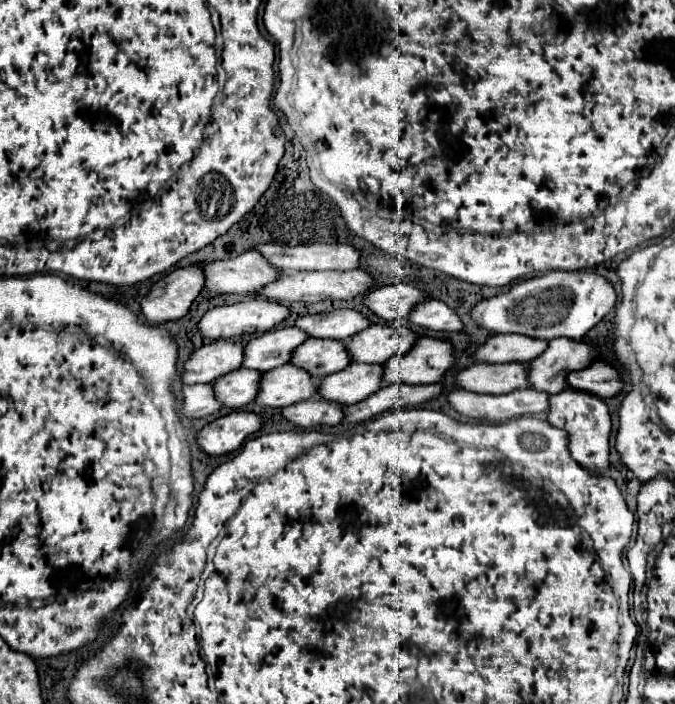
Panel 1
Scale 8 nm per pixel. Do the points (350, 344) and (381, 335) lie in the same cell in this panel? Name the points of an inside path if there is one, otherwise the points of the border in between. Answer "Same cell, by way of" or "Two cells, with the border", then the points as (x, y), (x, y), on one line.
Same cell, by way of (368, 345)

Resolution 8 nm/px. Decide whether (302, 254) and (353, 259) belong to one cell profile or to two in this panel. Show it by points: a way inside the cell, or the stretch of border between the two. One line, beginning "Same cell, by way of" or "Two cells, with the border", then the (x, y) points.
Same cell, by way of (327, 262)

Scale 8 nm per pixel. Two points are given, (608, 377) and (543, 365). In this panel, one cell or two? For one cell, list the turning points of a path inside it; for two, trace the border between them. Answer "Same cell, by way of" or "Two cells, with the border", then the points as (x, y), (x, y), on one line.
Two cells, with the border (567, 388), (565, 377), (570, 372), (590, 367), (591, 363), (594, 363), (594, 360), (596, 360)

